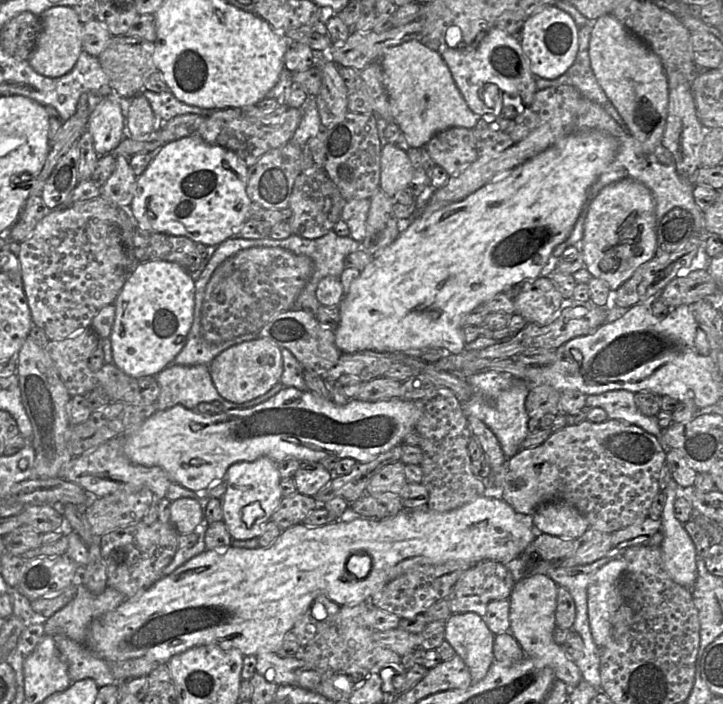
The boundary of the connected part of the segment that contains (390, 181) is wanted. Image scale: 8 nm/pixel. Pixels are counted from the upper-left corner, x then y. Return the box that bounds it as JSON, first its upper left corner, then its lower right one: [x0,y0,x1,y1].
[380,142,414,198]

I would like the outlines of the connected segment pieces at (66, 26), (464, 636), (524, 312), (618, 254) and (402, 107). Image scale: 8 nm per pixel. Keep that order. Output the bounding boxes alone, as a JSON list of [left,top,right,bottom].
[[28,6,83,78],[444,612,495,683],[514,275,564,325],[581,179,656,290],[379,40,481,148]]

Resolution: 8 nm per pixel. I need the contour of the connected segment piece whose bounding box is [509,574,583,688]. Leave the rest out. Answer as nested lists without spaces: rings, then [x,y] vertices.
[[[535,574],[517,581],[509,597],[510,632],[515,637],[525,656],[537,659],[552,668],[555,678],[565,682],[568,687],[576,686],[582,674],[576,661],[568,658],[561,645],[555,643],[553,633],[556,629],[555,609],[558,585],[548,576]]]

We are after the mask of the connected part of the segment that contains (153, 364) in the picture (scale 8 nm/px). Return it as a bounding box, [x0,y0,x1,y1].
[109,260,195,377]

